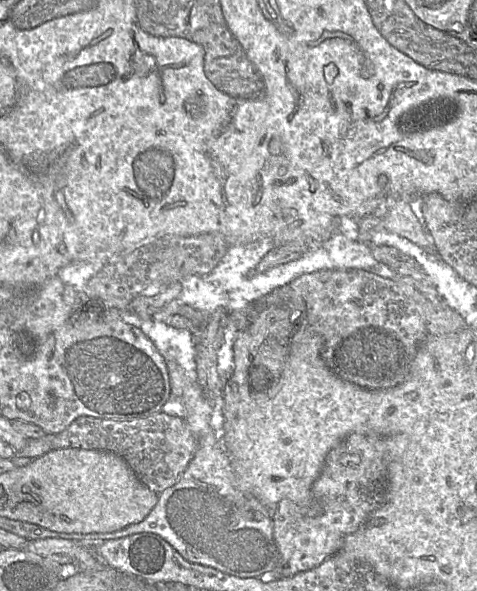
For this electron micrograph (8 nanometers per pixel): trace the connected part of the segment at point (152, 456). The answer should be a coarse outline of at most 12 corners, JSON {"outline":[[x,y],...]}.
{"outline":[[79,417],[52,450],[113,452],[160,494],[197,446],[184,419]]}

